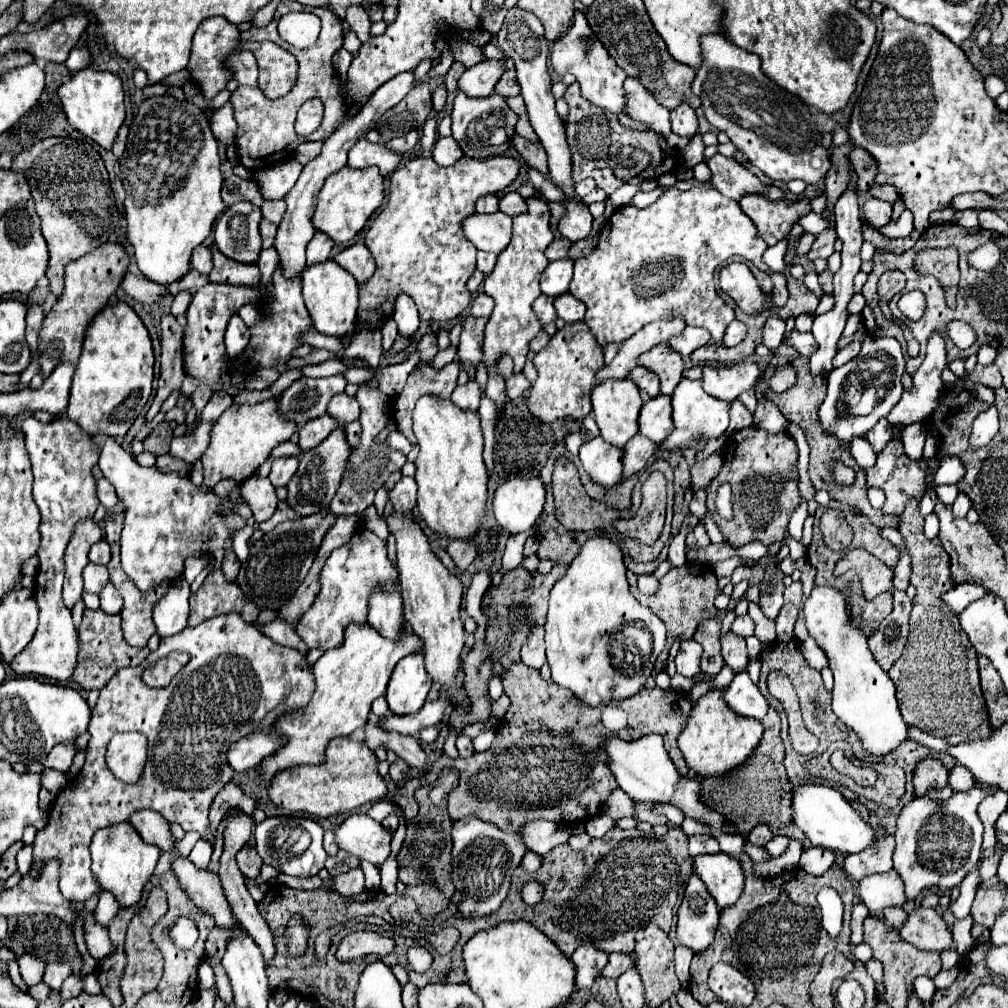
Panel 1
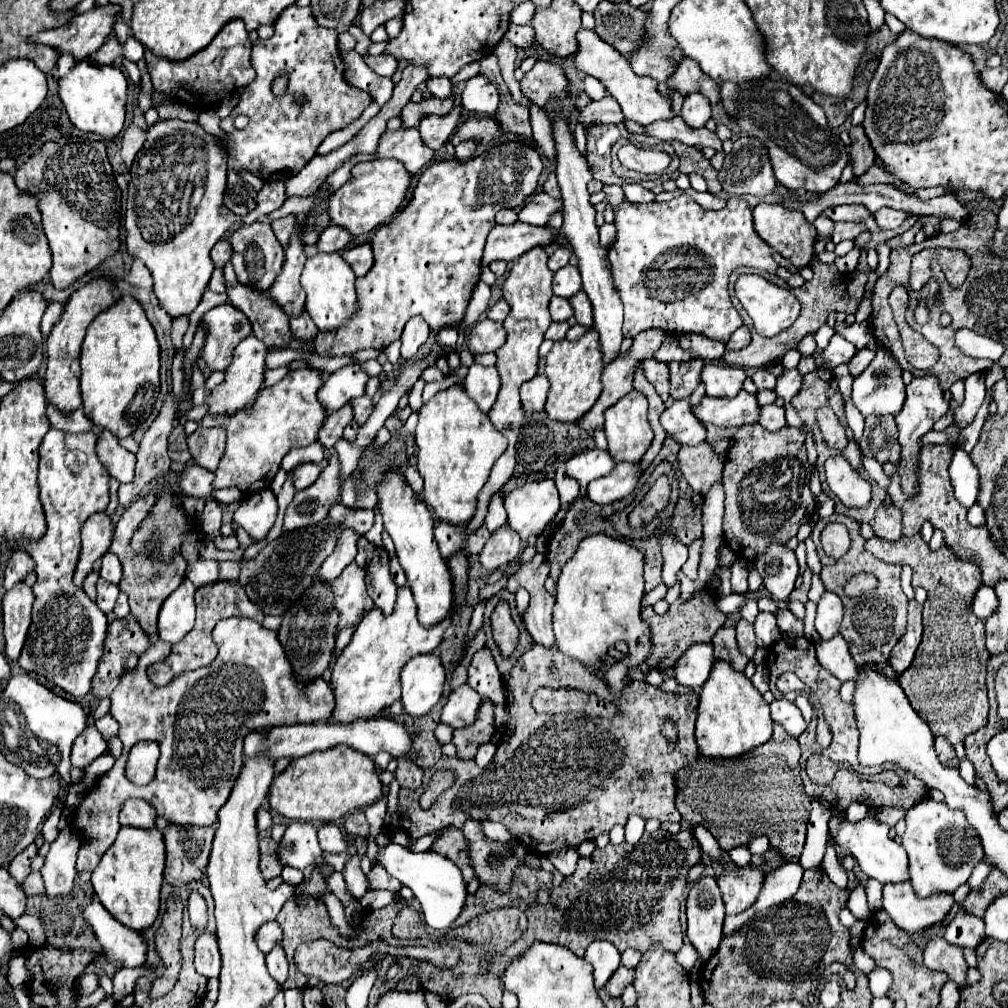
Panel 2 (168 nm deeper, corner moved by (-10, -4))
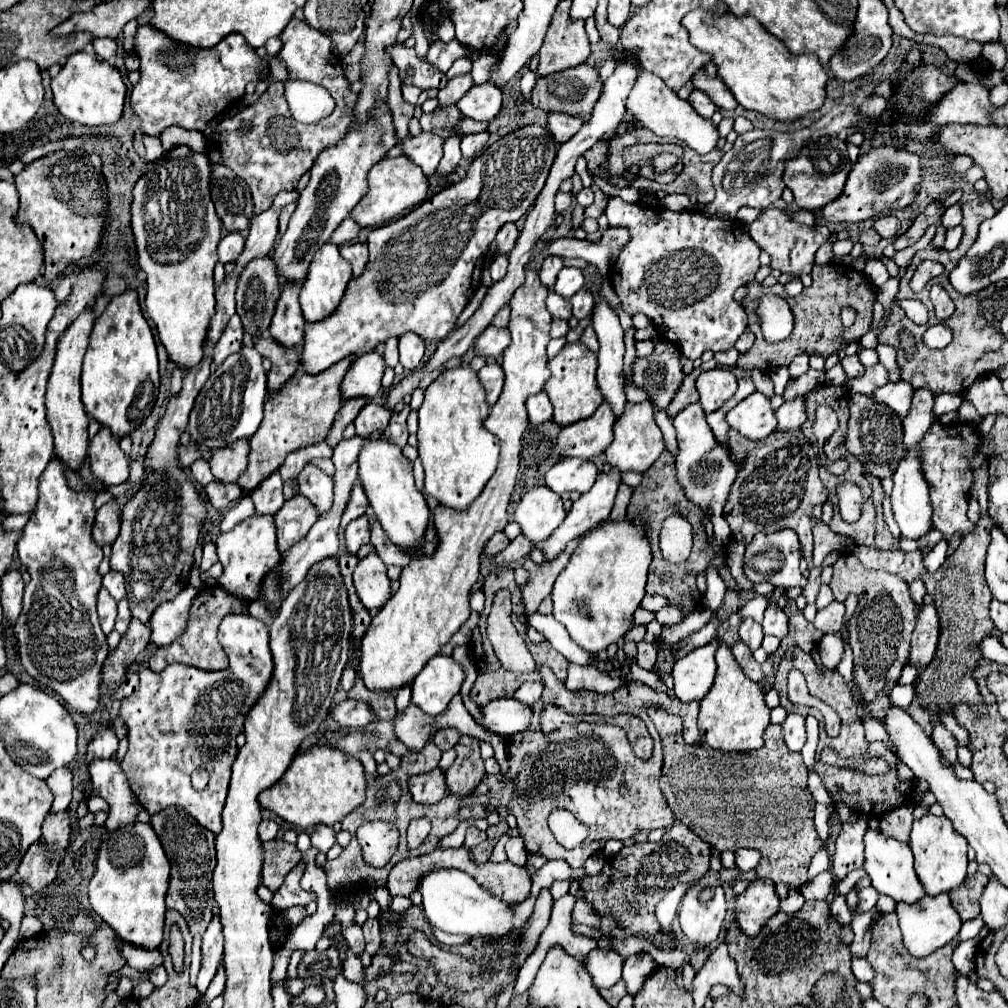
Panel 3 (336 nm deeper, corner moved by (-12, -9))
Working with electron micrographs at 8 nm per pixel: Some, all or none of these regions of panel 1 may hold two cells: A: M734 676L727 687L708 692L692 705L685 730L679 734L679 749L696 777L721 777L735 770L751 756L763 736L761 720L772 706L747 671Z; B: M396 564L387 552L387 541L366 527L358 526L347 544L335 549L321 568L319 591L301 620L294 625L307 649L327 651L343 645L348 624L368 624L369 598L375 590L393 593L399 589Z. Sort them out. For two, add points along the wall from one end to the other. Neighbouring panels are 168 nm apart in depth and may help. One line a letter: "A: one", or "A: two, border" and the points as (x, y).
A: two, border (720, 689), (719, 692), (722, 700), (729, 708), (742, 716), (760, 720)
B: one

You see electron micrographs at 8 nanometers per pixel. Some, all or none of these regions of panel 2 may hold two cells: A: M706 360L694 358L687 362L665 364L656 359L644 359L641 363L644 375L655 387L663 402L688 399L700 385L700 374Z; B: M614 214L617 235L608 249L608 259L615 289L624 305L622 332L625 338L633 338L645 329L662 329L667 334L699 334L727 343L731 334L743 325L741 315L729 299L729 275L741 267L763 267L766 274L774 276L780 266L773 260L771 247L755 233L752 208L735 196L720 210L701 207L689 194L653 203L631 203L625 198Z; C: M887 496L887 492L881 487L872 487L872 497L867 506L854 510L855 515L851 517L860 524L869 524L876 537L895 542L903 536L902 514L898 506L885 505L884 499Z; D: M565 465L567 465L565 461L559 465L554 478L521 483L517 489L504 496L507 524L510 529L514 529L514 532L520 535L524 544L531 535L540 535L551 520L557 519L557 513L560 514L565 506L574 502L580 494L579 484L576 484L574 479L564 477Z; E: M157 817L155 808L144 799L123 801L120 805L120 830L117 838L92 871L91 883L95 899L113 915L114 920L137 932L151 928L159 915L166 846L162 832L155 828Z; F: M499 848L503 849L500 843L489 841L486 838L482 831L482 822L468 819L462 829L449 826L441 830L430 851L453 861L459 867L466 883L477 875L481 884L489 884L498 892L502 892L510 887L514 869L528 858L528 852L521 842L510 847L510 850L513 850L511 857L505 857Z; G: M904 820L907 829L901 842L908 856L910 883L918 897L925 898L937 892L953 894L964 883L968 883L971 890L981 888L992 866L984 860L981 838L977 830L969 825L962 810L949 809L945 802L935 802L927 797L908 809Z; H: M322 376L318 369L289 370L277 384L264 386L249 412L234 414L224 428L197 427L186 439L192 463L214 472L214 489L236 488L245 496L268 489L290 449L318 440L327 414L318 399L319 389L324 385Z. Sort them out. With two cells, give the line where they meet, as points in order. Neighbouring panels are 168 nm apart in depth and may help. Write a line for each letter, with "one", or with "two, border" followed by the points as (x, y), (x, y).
A: two, border (668, 364), (669, 396), (671, 398)
B: one
C: one
D: two, border (554, 478), (554, 485), (560, 503), (559, 509), (561, 511)
E: two, border (120, 826), (137, 827), (154, 827)
F: two, border (462, 829), (462, 834), (467, 841), (469, 863), (475, 874)
G: two, border (983, 860), (972, 869), (967, 879), (968, 882)
H: two, border (225, 427), (224, 452), (214, 471)

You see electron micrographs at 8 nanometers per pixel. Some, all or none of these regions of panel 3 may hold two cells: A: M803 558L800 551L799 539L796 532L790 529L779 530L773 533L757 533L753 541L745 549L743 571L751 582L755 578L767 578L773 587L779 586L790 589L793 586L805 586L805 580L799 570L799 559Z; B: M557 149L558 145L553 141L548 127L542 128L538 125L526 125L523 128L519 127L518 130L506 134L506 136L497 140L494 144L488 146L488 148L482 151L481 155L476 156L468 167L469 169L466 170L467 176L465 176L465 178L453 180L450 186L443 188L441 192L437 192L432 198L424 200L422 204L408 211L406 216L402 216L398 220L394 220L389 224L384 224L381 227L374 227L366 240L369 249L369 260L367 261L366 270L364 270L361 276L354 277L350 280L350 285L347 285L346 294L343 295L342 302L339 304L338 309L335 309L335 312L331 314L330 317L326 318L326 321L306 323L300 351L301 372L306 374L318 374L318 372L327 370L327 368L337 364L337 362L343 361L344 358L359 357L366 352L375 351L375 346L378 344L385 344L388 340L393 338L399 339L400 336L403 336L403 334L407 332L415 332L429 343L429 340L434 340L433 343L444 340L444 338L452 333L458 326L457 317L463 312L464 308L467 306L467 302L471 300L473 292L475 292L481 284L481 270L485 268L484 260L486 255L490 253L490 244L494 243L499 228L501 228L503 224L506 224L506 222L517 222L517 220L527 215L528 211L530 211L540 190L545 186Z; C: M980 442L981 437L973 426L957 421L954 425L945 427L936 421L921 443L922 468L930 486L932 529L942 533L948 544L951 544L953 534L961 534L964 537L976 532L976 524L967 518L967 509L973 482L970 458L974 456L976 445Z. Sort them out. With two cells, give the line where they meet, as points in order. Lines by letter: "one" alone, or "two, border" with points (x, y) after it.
A: one
B: one
C: one

